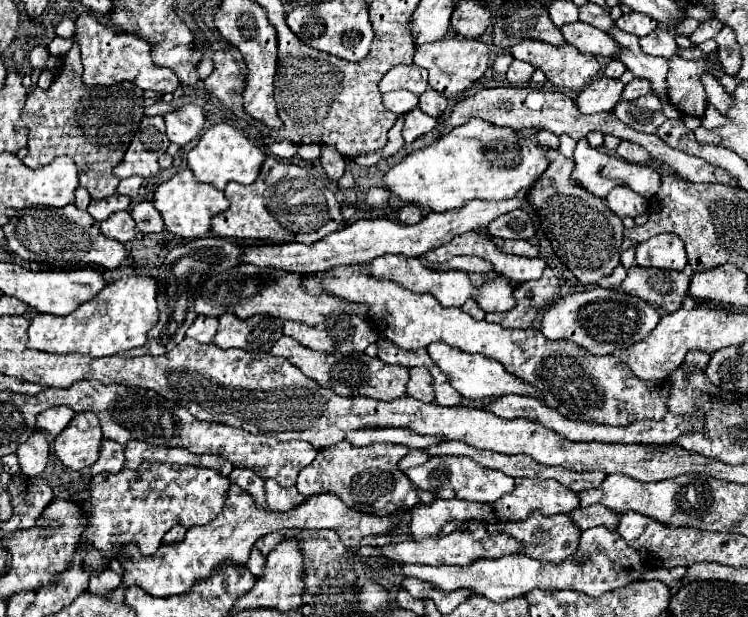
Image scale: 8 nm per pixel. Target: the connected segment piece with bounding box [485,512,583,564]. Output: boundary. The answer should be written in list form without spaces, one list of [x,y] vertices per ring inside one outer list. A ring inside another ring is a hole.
[[[533,512],[531,516],[527,516],[525,520],[521,522],[495,522],[495,524],[489,524],[485,522],[485,528],[489,534],[497,534],[497,532],[503,532],[519,542],[523,542],[523,554],[525,556],[531,556],[535,560],[545,560],[545,562],[551,562],[551,564],[559,564],[567,558],[571,560],[577,560],[579,564],[583,560],[577,558],[577,548],[579,548],[579,538],[581,538],[581,530],[573,524],[571,516],[569,514],[555,514],[555,516],[543,516],[539,512]]]

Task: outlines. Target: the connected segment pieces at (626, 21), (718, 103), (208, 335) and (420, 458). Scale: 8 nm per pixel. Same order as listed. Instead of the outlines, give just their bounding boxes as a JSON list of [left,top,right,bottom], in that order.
[[615,12,657,38],[703,74,731,112],[187,316,217,342],[399,450,429,470]]

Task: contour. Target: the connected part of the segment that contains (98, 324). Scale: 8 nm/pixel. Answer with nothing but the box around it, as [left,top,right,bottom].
[29,276,159,356]

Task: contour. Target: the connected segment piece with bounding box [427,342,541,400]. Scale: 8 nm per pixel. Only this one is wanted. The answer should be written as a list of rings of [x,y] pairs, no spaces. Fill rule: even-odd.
[[[433,342],[431,346],[427,346],[427,352],[429,352],[431,360],[439,366],[439,370],[447,376],[447,380],[451,382],[451,386],[453,386],[465,400],[483,400],[483,398],[507,396],[507,394],[523,394],[523,396],[541,398],[539,392],[535,390],[535,386],[527,386],[527,384],[521,382],[519,378],[513,378],[513,374],[509,374],[499,362],[495,362],[495,360],[491,360],[491,358],[487,358],[487,356],[467,354],[467,352],[461,352],[459,348],[447,346],[445,342]]]

